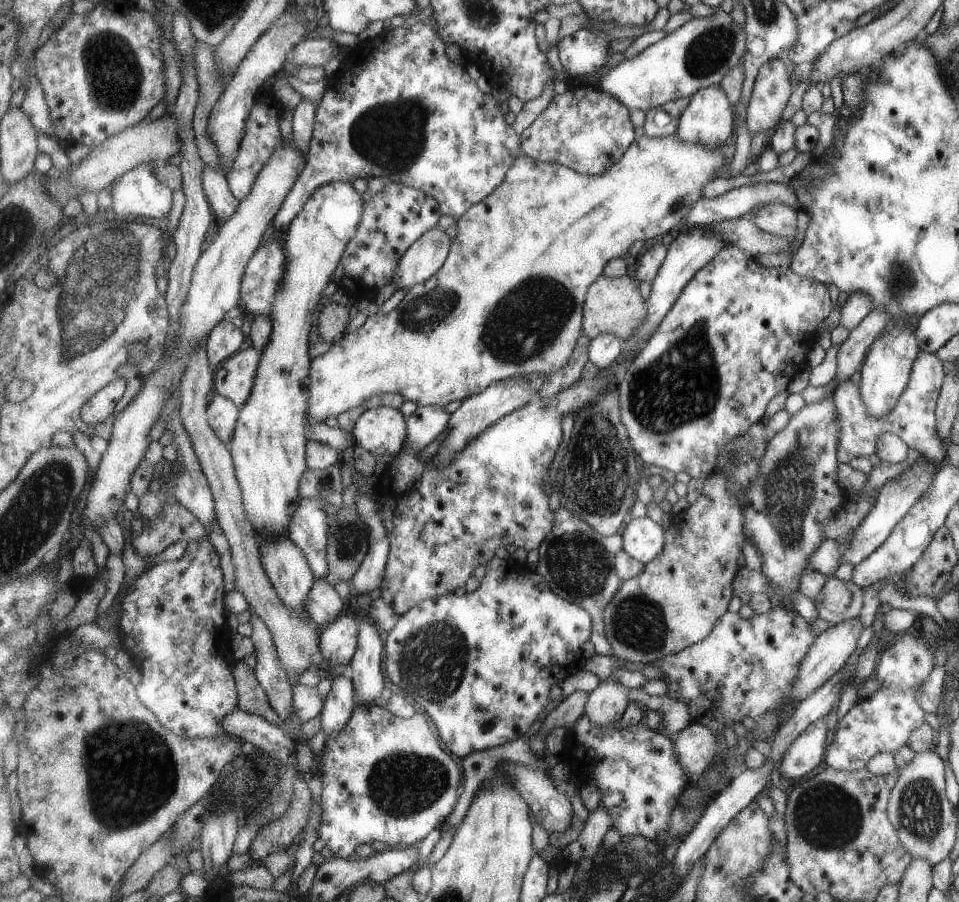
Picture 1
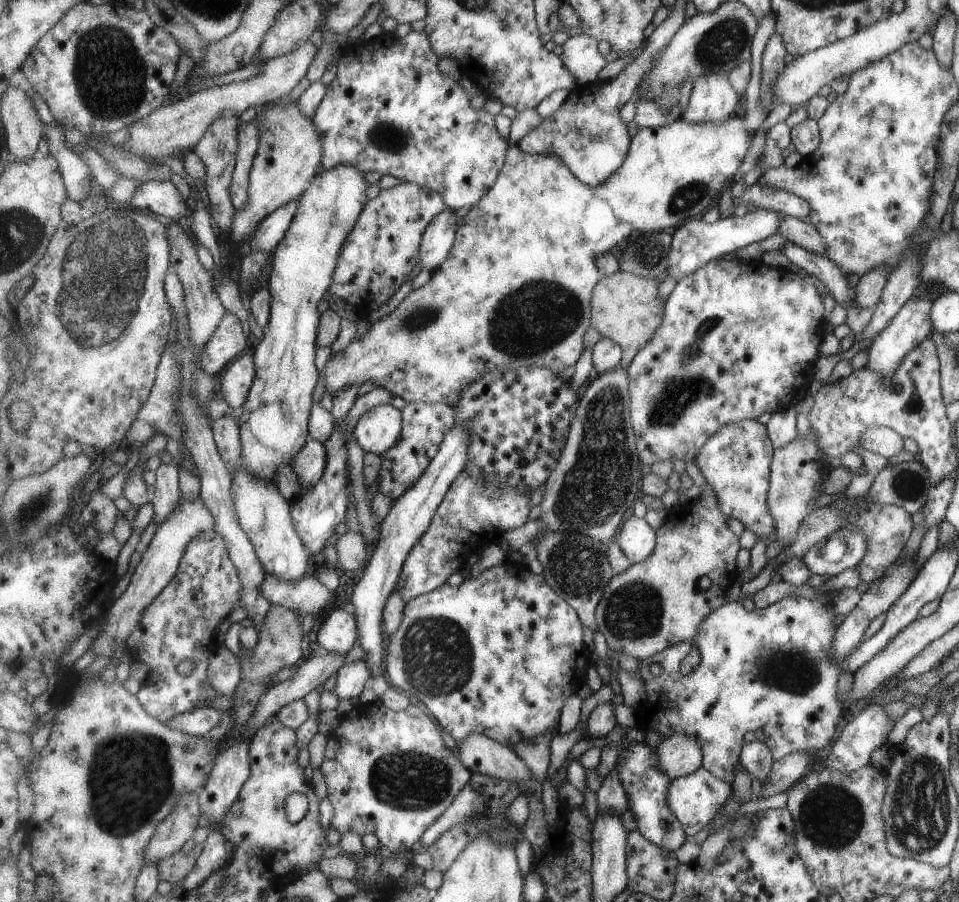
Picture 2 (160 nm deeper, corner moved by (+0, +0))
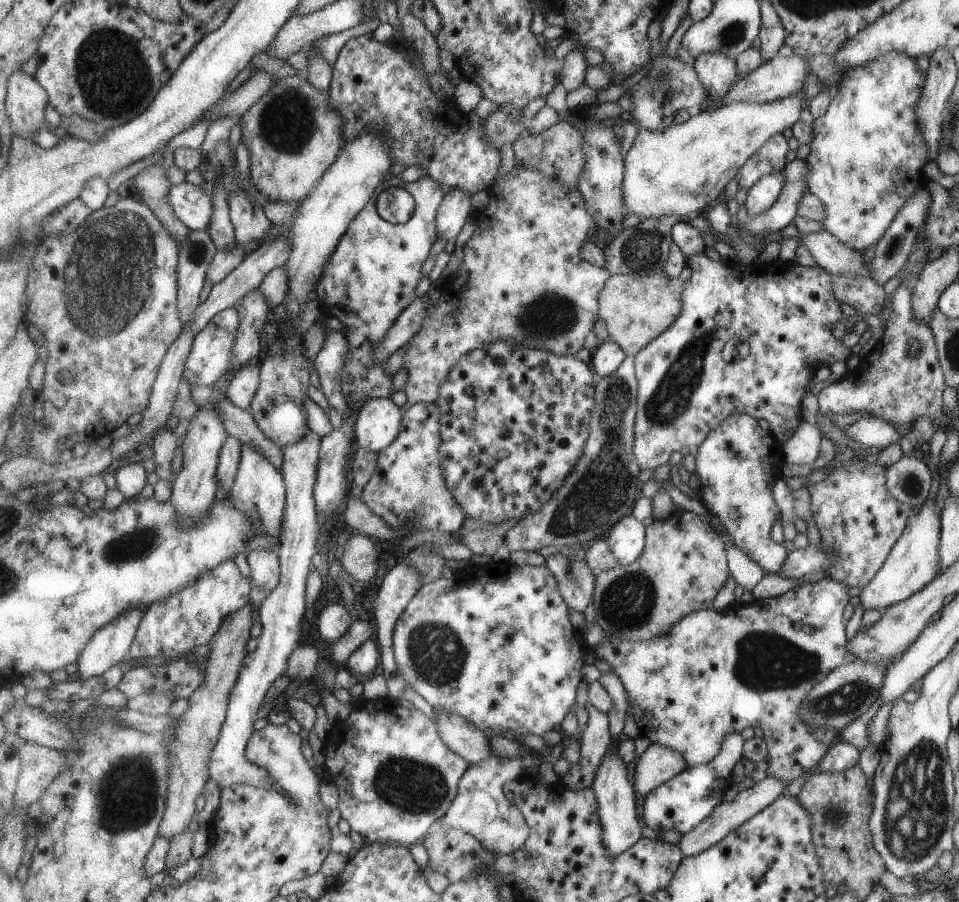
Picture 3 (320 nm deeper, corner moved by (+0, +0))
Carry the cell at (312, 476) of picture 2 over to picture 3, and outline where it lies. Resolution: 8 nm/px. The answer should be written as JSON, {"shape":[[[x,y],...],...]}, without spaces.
{"shape":[[[309,430],[301,441],[294,445],[287,445],[282,451],[284,452],[284,467],[282,473],[287,483],[287,504],[284,510],[284,519],[282,522],[282,539],[279,542],[278,553],[281,561],[282,575],[280,583],[270,592],[262,601],[259,608],[260,621],[263,623],[263,632],[261,638],[258,638],[257,648],[250,652],[246,657],[245,664],[240,672],[239,682],[231,693],[230,705],[226,716],[224,727],[222,728],[219,742],[213,749],[210,760],[210,778],[217,782],[220,790],[233,786],[234,784],[253,785],[254,787],[269,789],[274,786],[275,779],[268,773],[266,768],[260,767],[258,764],[252,763],[246,757],[246,748],[255,732],[260,725],[257,722],[256,715],[261,708],[261,702],[265,698],[265,694],[269,692],[271,684],[281,675],[287,675],[289,657],[301,640],[301,622],[307,610],[305,604],[305,590],[307,590],[307,580],[309,580],[309,572],[311,572],[311,562],[315,552],[317,552],[317,534],[319,534],[319,524],[317,524],[318,508],[314,497],[314,488],[316,485],[316,476],[320,459],[320,448],[322,438]]]}

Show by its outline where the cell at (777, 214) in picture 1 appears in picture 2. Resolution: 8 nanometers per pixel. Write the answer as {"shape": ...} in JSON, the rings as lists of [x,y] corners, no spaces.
{"shape":[[[784,215],[781,224],[779,224],[777,234],[781,234],[787,241],[799,246],[799,248],[803,248],[807,252],[821,257],[825,254],[825,246],[821,242],[819,232],[811,224],[803,222],[803,220],[791,215]]]}

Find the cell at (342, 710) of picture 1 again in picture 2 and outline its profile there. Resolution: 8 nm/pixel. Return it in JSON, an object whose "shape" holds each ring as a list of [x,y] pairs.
{"shape":[[[360,659],[352,664],[347,664],[339,670],[334,691],[338,700],[357,698],[371,680],[371,672],[365,660]]]}

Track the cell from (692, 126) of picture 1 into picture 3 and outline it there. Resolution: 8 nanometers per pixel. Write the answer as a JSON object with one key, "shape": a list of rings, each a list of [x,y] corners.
{"shape":[[[701,53],[694,64],[708,92],[708,100],[702,105],[702,111],[723,105],[724,98],[728,97],[739,79],[736,59],[726,53]]]}

